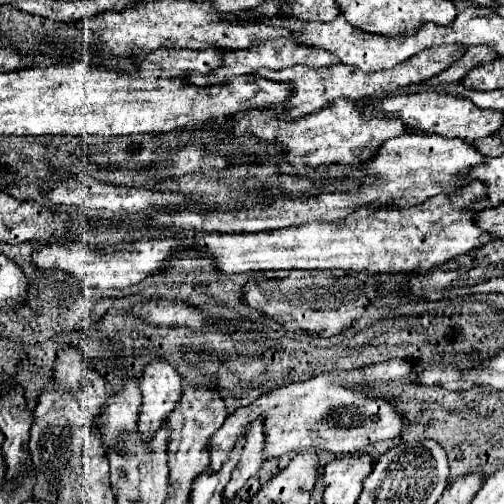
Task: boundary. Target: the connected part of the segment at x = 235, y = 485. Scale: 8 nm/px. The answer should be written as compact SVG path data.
M258 418L252 424L252 430L248 432L248 442L242 450L242 456L236 464L236 470L232 470L232 478L224 488L224 498L230 502L238 490L246 484L248 478L258 474L262 462L264 462L264 420Z

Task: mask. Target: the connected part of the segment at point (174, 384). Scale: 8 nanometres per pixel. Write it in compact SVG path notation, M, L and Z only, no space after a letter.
M156 356L152 362L144 366L140 390L142 390L142 410L138 430L146 436L154 436L154 428L166 422L170 412L176 408L176 402L180 400L182 378L176 372L174 364Z

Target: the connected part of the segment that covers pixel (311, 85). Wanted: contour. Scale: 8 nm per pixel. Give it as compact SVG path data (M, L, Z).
M444 44L444 46L436 46L436 48L426 48L424 52L412 56L410 60L388 68L388 70L376 70L376 72L360 72L354 66L346 66L346 64L338 64L334 68L308 68L308 66L290 66L284 70L266 70L262 68L262 72L256 72L262 78L268 80L276 80L276 82L290 82L294 88L294 96L284 104L286 106L286 116L304 116L306 112L318 112L320 108L324 108L326 104L338 100L338 98L346 98L346 100L362 100L366 96L372 94L380 94L380 92L402 92L414 84L420 84L424 80L430 80L432 76L438 76L440 72L444 72L448 66L452 66L458 58L462 58L464 48L458 44Z

